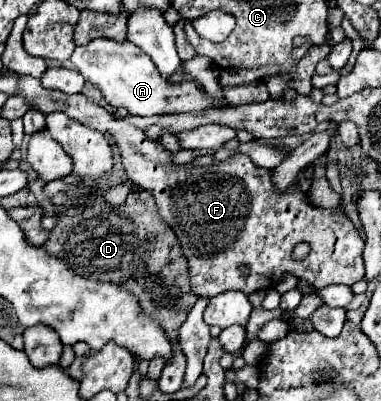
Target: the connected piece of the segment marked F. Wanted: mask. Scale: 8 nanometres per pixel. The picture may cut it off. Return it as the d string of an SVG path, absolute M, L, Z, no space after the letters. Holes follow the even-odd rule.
M16 75L16 81L16 95L24 97L32 109L44 115L64 111L68 117L114 137L130 181L154 197L160 217L176 233L184 257L188 259L194 295L214 297L228 289L238 289L246 295L268 291L288 273L308 281L316 291L336 283L354 285L364 279L364 239L356 225L342 209L320 209L312 205L298 183L292 183L286 191L274 191L272 171L262 171L242 153L234 153L224 161L214 161L208 167L178 165L172 161L174 153L164 149L158 139L150 139L128 121L114 121L104 107L96 105L86 95L76 93L70 97L62 91L46 89L40 79L30 75ZM300 241L312 247L310 255L304 261L292 261L290 253ZM242 263L250 267L248 277L242 277L238 271Z

